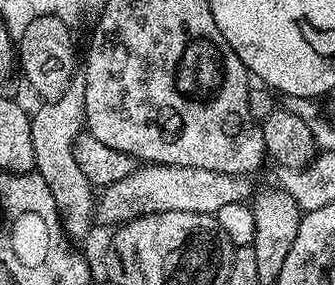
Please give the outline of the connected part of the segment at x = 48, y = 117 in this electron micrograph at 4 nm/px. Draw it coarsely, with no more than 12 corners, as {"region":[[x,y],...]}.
{"region":[[85,83],[30,114],[34,172],[68,238],[87,237],[97,193],[75,154]]}

